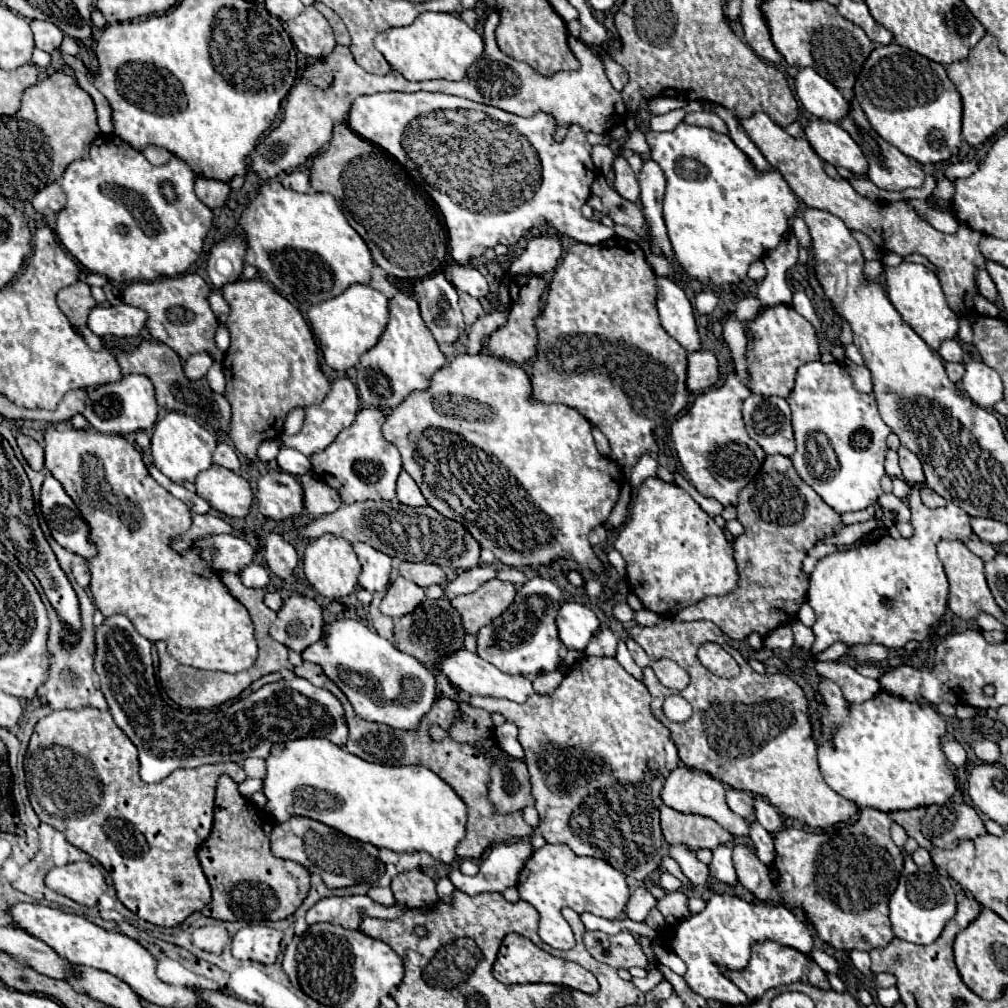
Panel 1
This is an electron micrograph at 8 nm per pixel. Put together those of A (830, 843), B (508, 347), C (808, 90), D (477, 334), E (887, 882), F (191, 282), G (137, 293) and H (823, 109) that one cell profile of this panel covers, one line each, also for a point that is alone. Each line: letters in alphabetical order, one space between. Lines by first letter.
A E
B
C H
D
F G

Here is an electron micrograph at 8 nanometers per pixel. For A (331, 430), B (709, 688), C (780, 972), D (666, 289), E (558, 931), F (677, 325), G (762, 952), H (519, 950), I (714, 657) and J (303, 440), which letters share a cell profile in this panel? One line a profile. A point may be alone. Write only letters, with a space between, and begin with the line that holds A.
A J
B
C G
D F
E
H
I

